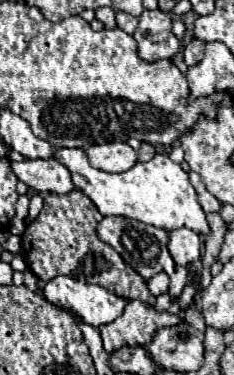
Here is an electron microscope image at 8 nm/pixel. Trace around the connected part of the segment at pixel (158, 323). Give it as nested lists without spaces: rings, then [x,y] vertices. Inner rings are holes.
[[[133,300],[125,306],[123,316],[119,316],[115,322],[99,326],[103,346],[107,352],[113,352],[121,346],[139,346],[151,342],[151,336],[159,328],[177,326],[183,322],[177,314],[171,312],[159,312],[153,306],[147,306],[145,302]]]

